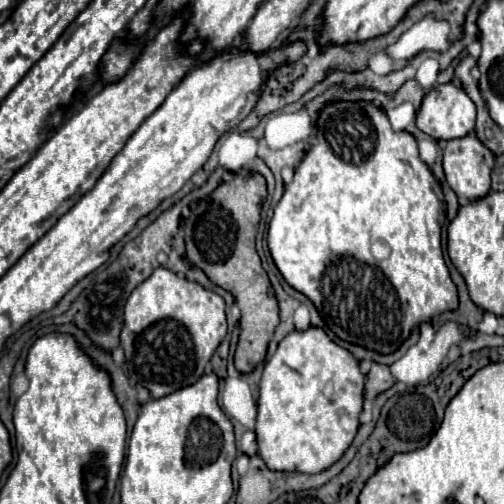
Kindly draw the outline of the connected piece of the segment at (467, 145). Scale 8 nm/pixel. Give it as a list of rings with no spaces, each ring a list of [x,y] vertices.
[[[476,134],[448,140],[442,166],[450,188],[460,200],[480,200],[490,192],[494,154],[476,138]]]

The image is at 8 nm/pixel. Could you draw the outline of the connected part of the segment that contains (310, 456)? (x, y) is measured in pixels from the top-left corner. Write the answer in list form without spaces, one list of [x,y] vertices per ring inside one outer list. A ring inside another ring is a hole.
[[[308,328],[304,332],[290,332],[280,344],[274,356],[266,362],[260,378],[258,418],[256,418],[256,442],[258,456],[268,468],[280,472],[304,472],[316,474],[330,468],[352,444],[362,412],[366,376],[358,368],[358,360],[344,348],[336,346],[322,328]]]

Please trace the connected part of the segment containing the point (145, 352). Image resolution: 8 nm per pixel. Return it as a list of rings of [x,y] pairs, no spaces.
[[[156,268],[152,276],[132,292],[124,306],[120,346],[126,356],[128,376],[144,386],[152,398],[168,396],[168,392],[176,392],[200,380],[224,338],[224,300],[168,268]]]

